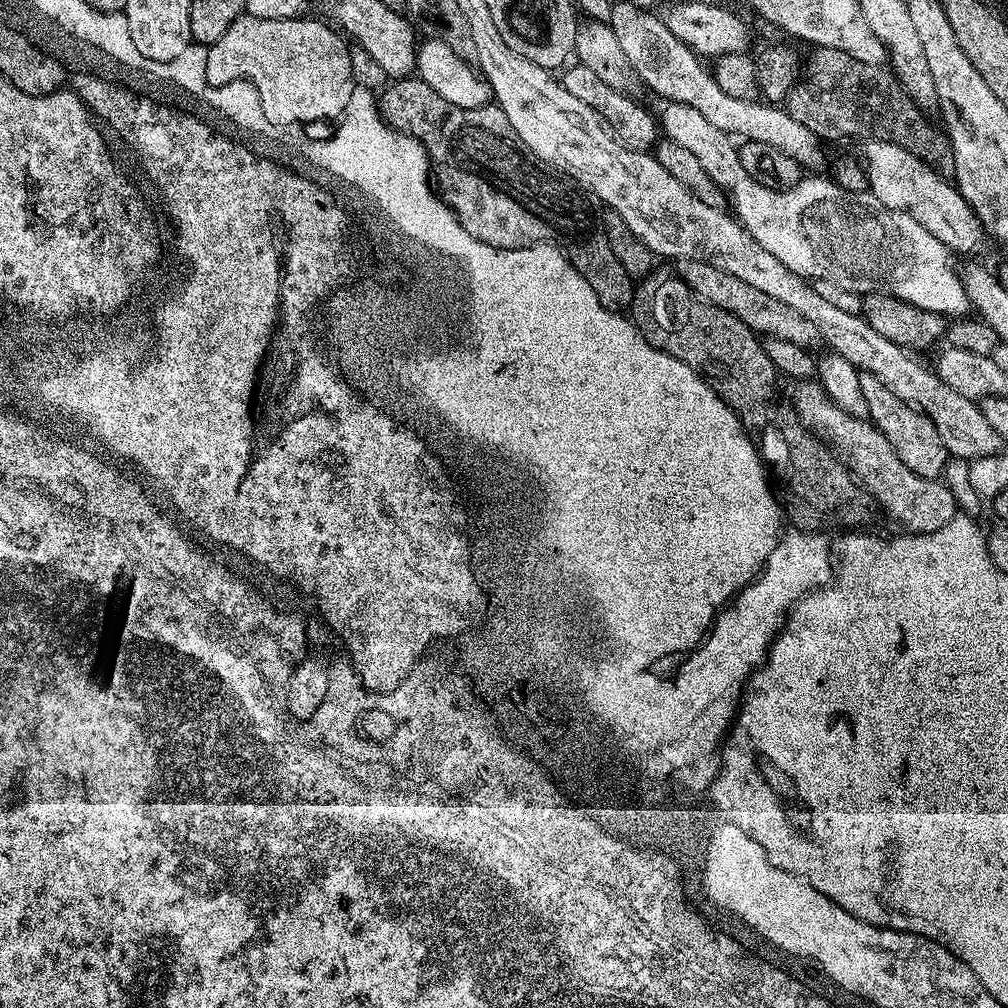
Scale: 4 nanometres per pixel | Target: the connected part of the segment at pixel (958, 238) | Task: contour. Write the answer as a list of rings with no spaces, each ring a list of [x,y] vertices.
[[[866,140],[862,147],[867,191],[878,198],[882,206],[910,214],[914,222],[922,222],[922,226],[926,226],[926,230],[930,230],[930,234],[934,234],[934,238],[938,238],[938,242],[942,242],[953,253],[976,252],[983,246],[986,241],[984,227],[960,189],[947,175],[937,172],[922,162],[922,158],[910,154],[910,150],[894,142]]]

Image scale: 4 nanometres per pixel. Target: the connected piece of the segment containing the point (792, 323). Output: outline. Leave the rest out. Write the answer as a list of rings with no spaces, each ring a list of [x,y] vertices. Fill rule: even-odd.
[[[681,260],[678,264],[678,274],[686,282],[686,286],[690,286],[695,296],[734,314],[761,337],[782,338],[785,342],[794,342],[794,346],[807,349],[811,349],[812,343],[820,340],[818,326],[814,326],[814,322],[809,322],[807,318],[802,318],[798,310],[778,302],[778,298],[770,298],[770,294],[765,294],[763,290],[757,290],[755,286],[742,282],[742,278],[734,278],[734,274],[726,274],[726,270],[710,266],[710,262]]]

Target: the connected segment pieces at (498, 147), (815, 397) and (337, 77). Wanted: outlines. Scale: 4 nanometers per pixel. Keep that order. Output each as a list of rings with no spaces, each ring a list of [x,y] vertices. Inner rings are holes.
[[[419,78],[393,79],[379,93],[378,103],[380,117],[390,127],[413,136],[426,149],[439,195],[468,234],[472,234],[476,240],[492,248],[522,249],[529,248],[531,244],[543,243],[549,237],[548,228],[552,228],[551,239],[566,249],[566,255],[578,270],[578,274],[589,275],[588,260],[611,262],[610,307],[613,312],[621,314],[631,309],[634,281],[626,274],[626,270],[622,270],[622,262],[614,260],[609,233],[603,227],[596,228],[595,222],[592,221],[592,208],[588,205],[589,197],[575,183],[569,182],[563,175],[553,174],[540,163],[538,155],[522,142],[500,107],[454,106],[454,102],[446,102],[446,98],[442,98],[435,90],[430,90],[430,86],[426,86],[426,82]],[[522,212],[528,222],[522,222]]]
[[[815,379],[797,381],[790,399],[800,415],[800,421],[815,436],[819,436],[836,456],[844,461],[848,471],[862,485],[873,501],[897,524],[904,534],[921,536],[934,530],[942,530],[946,522],[958,515],[956,496],[940,480],[922,478],[898,458],[894,446],[876,429],[868,418],[855,416],[838,406],[828,396],[826,389]]]
[[[247,14],[237,17],[229,29],[207,49],[206,81],[210,86],[226,86],[235,80],[248,80],[257,88],[266,118],[282,126],[316,124],[319,120],[335,121],[343,116],[348,111],[350,94],[357,88],[351,70],[352,48],[331,23],[323,19],[304,19],[279,20]]]

